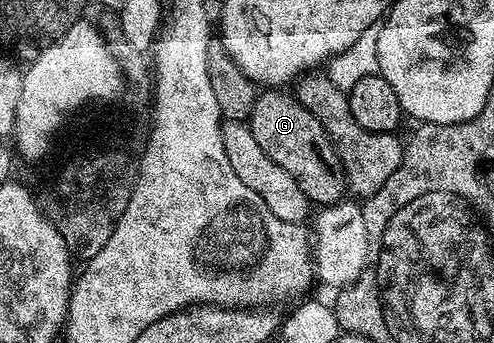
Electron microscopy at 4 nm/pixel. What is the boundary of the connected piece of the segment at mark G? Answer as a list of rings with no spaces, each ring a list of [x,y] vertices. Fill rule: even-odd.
[[[266,89],[255,94],[254,104],[250,110],[248,126],[252,137],[256,137],[256,145],[268,153],[268,157],[292,180],[293,186],[314,205],[329,205],[337,203],[347,194],[346,174],[342,171],[342,163],[338,160],[336,149],[320,121],[307,107],[300,105],[297,94],[286,92],[286,89]]]

